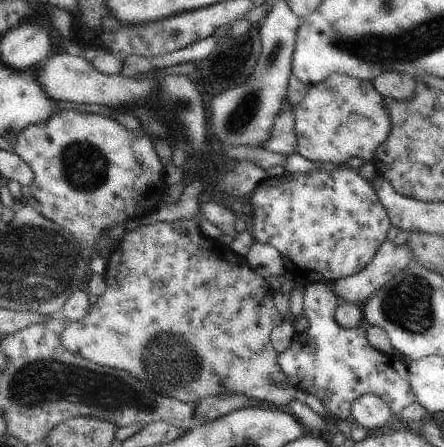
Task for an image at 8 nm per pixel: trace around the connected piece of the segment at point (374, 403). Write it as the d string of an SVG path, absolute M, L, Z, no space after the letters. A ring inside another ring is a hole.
M365 394L354 401L351 419L354 425L362 426L366 431L380 429L392 420L393 414L386 403L376 395Z

